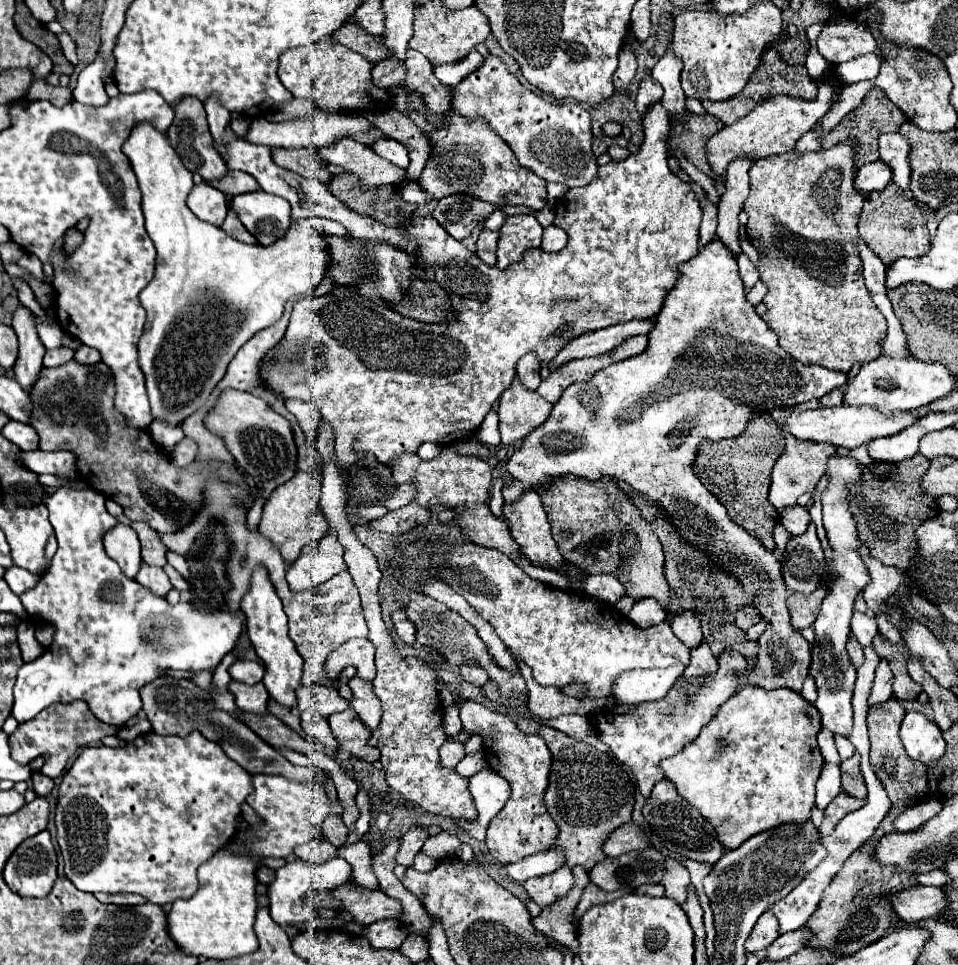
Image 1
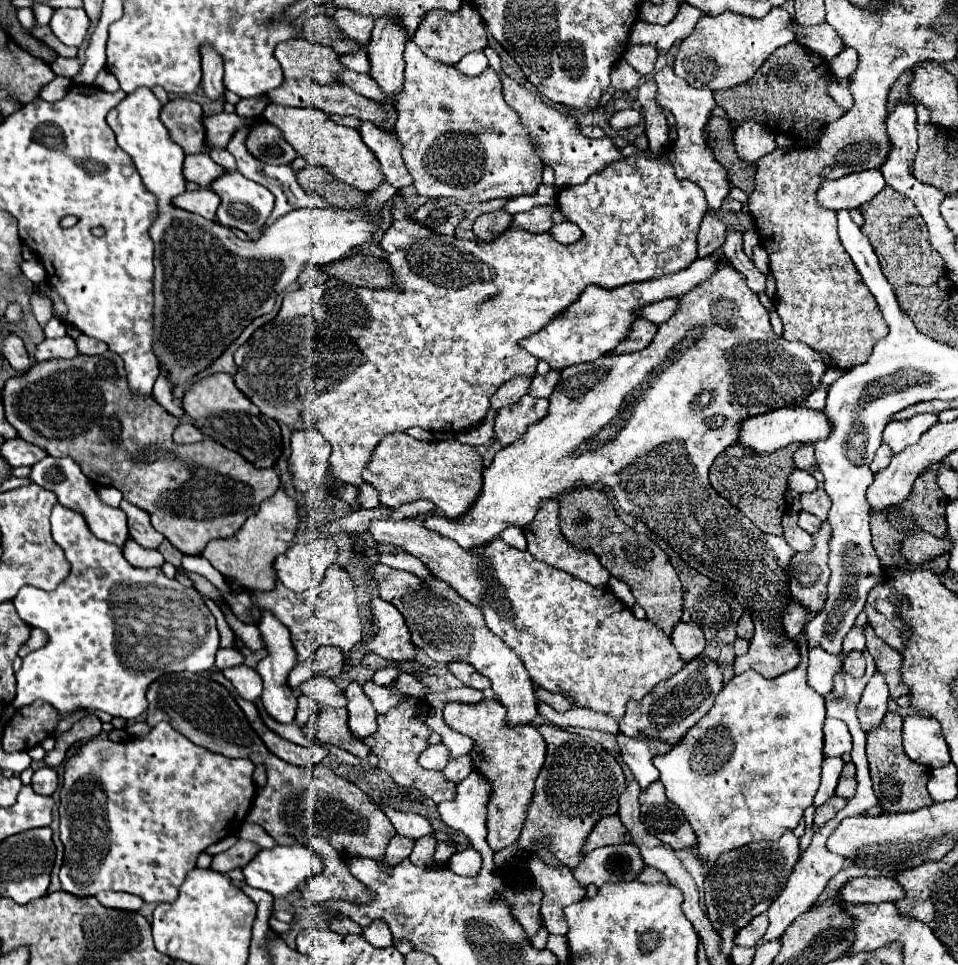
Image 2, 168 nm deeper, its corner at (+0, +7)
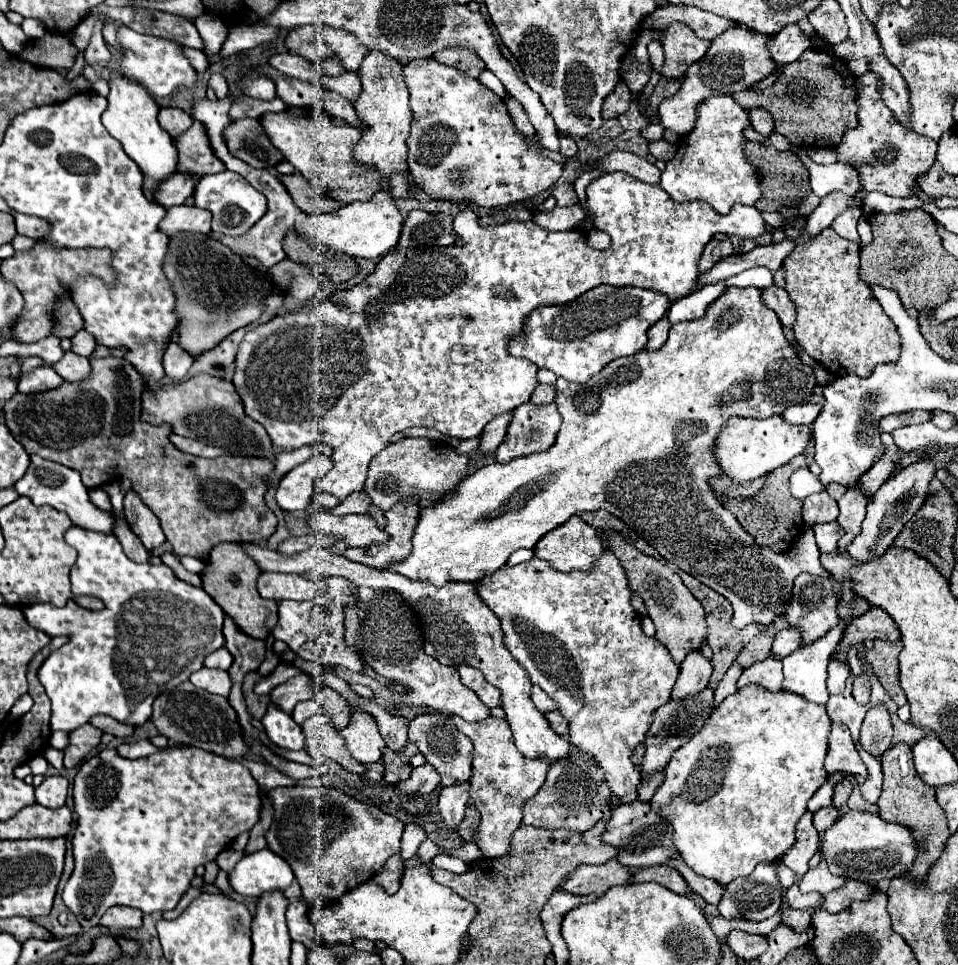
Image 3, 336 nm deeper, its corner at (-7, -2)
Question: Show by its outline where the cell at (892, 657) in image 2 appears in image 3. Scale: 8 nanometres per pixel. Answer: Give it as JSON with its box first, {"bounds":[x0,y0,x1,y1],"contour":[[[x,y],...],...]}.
{"bounds":[865,640,907,704],"contour":[[[875,640],[875,646],[865,654],[865,660],[871,664],[873,672],[879,676],[879,682],[887,690],[887,694],[899,704],[907,704],[905,692],[899,686],[899,656],[901,642],[887,642],[887,640]]]}

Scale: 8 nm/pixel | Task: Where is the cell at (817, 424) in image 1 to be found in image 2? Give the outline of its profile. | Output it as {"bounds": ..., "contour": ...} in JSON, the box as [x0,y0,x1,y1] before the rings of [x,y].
{"bounds":[736,405,828,453],"contour":[[[792,405],[740,421],[736,445],[752,453],[772,453],[788,443],[814,443],[816,439],[824,439],[824,435],[828,435],[828,419],[824,419],[822,411],[812,411],[804,405]]]}

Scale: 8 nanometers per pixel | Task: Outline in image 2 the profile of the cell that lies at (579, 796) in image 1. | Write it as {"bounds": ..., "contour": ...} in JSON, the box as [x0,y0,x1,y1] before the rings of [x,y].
{"bounds":[494,725,624,867],"contour":[[[542,725],[538,731],[548,745],[546,763],[536,777],[534,797],[530,801],[518,843],[494,855],[498,867],[502,867],[506,861],[514,861],[522,853],[528,853],[532,849],[532,839],[544,837],[550,837],[550,851],[554,851],[554,855],[564,865],[576,867],[576,863],[582,859],[580,849],[584,839],[602,817],[614,815],[618,811],[618,797],[620,791],[624,791],[622,767],[600,743],[590,737],[568,733],[554,725]]]}

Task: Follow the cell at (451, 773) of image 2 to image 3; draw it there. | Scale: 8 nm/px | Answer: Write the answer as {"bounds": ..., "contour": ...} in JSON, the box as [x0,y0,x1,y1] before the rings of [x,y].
{"bounds":[439,784,467,830],"contour":[[[451,784],[447,788],[441,788],[439,792],[439,812],[447,824],[447,828],[455,830],[455,826],[463,820],[465,804],[467,804],[467,784]]]}

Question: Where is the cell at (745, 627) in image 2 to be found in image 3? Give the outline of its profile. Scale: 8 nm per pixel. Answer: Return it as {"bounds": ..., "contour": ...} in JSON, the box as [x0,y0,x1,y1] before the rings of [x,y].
{"bounds":[737,632,773,668],"contour":[[[759,632],[743,650],[741,654],[737,656],[737,662],[743,666],[743,668],[749,668],[753,662],[759,662],[763,658],[767,658],[771,654],[771,644],[773,644],[773,638],[767,634],[767,632]]]}

